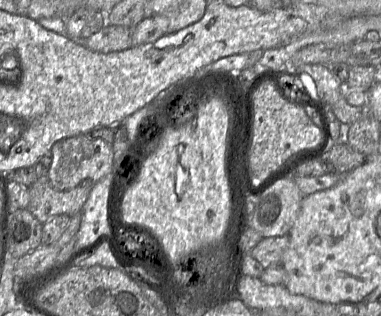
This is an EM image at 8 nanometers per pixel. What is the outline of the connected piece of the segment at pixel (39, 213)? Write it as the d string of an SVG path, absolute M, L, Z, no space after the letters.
M39 177L29 187L30 201L27 209L40 222L45 223L52 216L81 214L92 186L96 182L84 181L69 190L57 190L51 186L47 177Z

